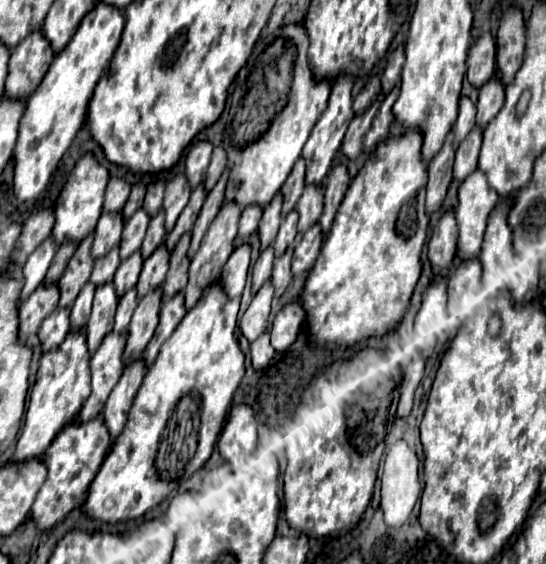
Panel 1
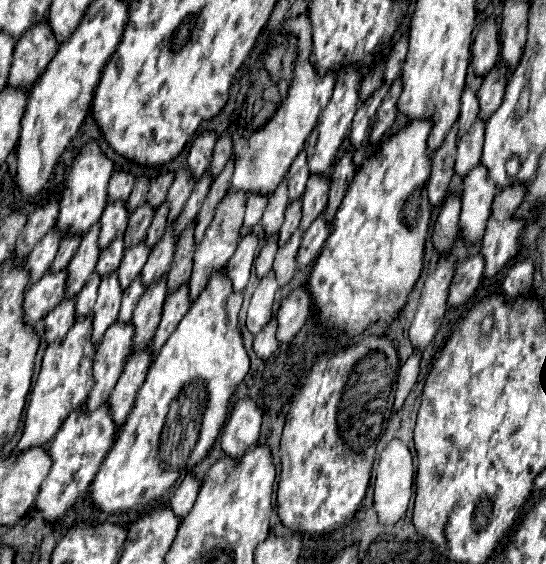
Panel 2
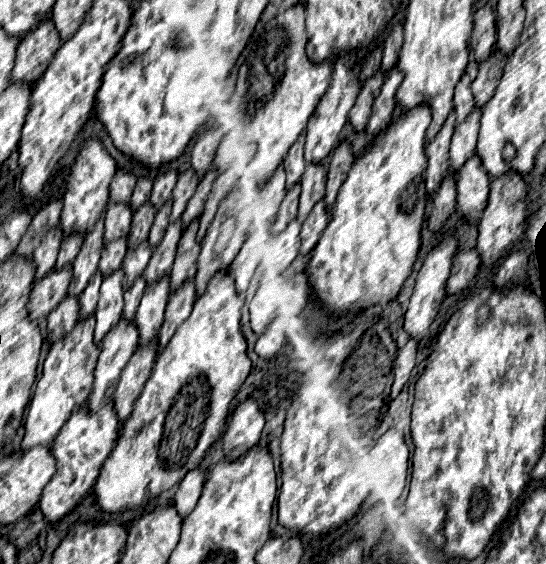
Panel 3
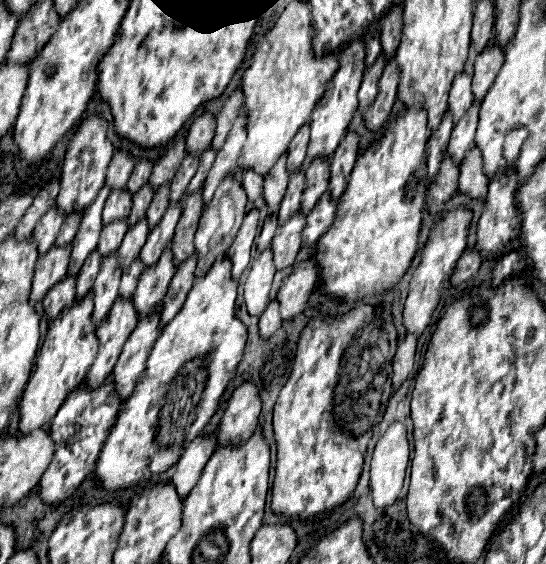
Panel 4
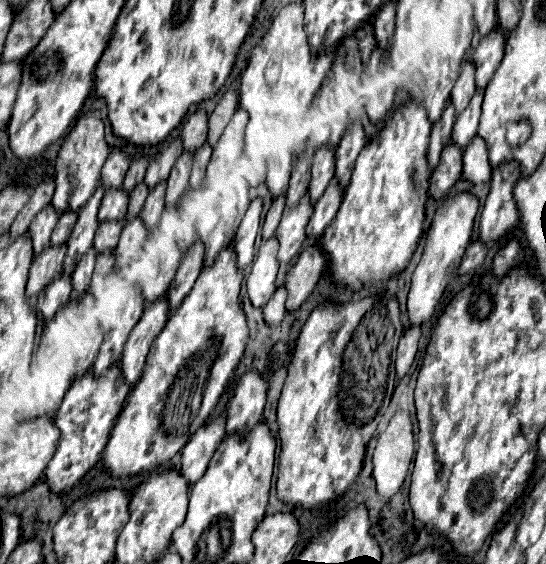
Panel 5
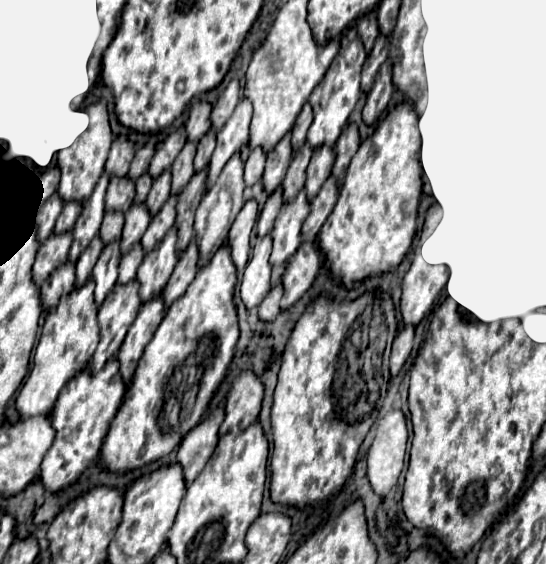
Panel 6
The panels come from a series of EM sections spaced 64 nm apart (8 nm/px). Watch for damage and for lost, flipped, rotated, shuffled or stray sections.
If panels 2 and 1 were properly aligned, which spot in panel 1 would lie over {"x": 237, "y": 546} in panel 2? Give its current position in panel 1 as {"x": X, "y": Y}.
{"x": 241, "y": 543}

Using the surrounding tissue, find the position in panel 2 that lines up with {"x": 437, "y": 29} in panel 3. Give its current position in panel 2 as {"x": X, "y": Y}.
{"x": 440, "y": 34}

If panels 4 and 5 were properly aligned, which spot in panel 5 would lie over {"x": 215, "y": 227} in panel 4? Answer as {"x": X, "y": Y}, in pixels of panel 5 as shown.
{"x": 219, "y": 221}

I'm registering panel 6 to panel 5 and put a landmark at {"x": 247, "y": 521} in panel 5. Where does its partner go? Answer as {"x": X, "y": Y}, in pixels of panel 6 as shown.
{"x": 242, "y": 526}

